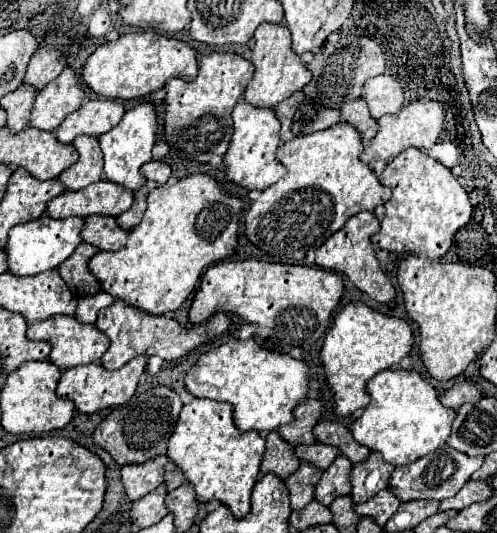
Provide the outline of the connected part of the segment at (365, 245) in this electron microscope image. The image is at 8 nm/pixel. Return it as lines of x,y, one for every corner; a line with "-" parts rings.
358,212
350,218
350,222
344,224
342,230
338,230
334,236
330,236
318,250
316,250
316,264
326,268
326,270
334,270
334,272
342,272
348,276
348,280
358,286
362,292
366,292
372,300
376,302
390,302
396,294
394,286
390,284
390,280
386,278
386,274
382,272
376,256
374,256
374,248
372,248
372,234
380,230
380,222
376,218
374,212

